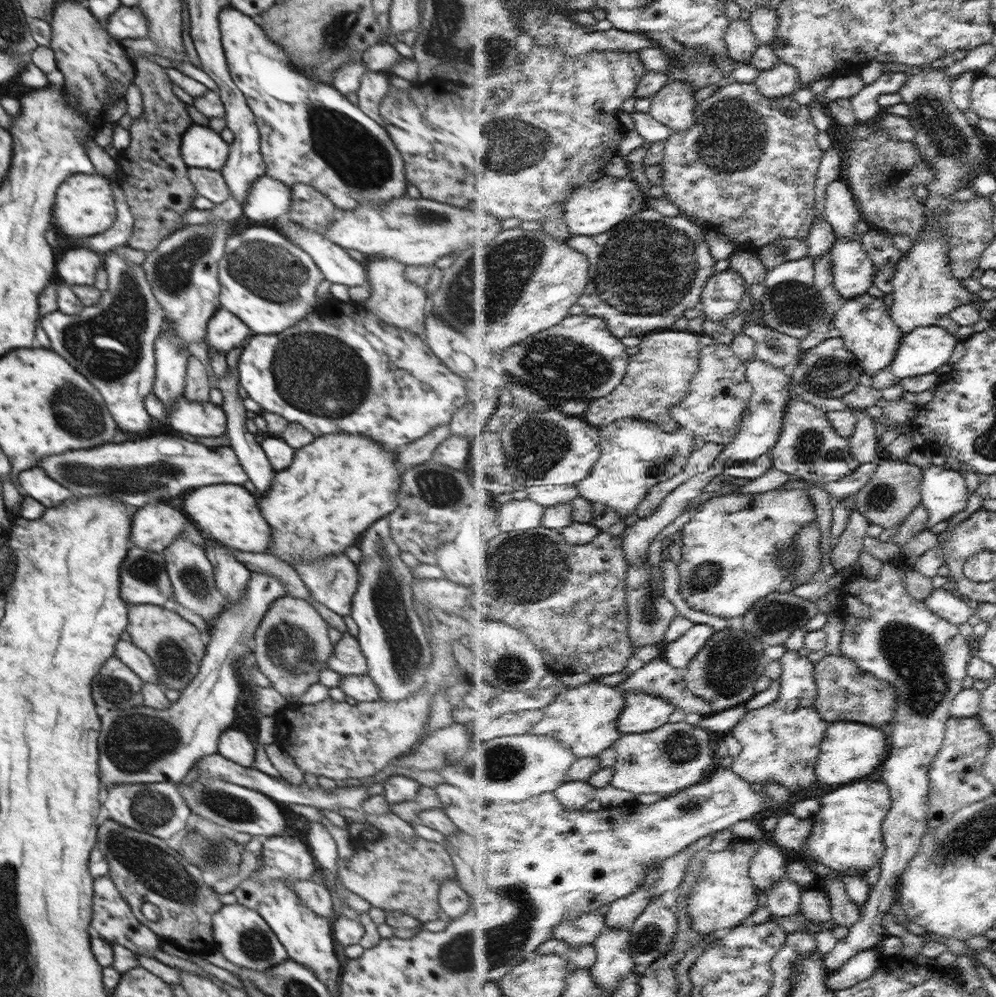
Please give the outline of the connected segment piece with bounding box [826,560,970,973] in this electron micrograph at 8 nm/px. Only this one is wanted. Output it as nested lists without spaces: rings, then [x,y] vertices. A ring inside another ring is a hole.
[[[900,560],[888,561],[884,564],[880,577],[871,579],[860,573],[851,577],[847,583],[856,586],[856,594],[868,594],[868,596],[844,596],[843,604],[846,607],[845,630],[843,631],[843,642],[840,644],[844,656],[852,658],[856,664],[876,674],[882,680],[888,680],[898,688],[898,707],[896,707],[895,728],[892,730],[890,741],[890,758],[886,759],[886,766],[883,766],[883,777],[892,790],[894,804],[885,822],[885,841],[887,852],[881,862],[881,877],[876,886],[872,889],[866,906],[862,909],[861,917],[854,926],[850,928],[849,935],[840,939],[838,946],[827,955],[826,965],[830,973],[842,970],[850,963],[850,958],[858,956],[871,948],[878,948],[883,945],[884,940],[889,936],[884,922],[886,914],[891,913],[894,902],[899,902],[900,877],[906,873],[910,863],[918,855],[921,848],[922,837],[928,829],[928,793],[930,780],[928,770],[932,760],[936,758],[942,746],[945,730],[948,728],[949,717],[951,716],[954,698],[962,690],[962,682],[966,678],[966,666],[970,661],[970,646],[966,638],[960,634],[958,625],[948,622],[937,612],[933,612],[926,606],[926,602],[917,599],[906,587],[906,575],[908,567],[902,565]]]

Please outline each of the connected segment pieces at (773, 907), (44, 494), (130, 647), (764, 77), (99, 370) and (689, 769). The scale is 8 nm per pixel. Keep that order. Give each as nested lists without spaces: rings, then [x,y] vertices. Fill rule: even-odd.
[[[790,876],[776,883],[768,894],[768,908],[776,917],[790,917],[797,915],[803,908],[803,896],[806,890],[800,883],[796,883]]]
[[[36,466],[30,467],[16,475],[21,488],[28,493],[28,497],[32,497],[46,508],[55,508],[72,498],[72,492],[66,490],[66,487],[58,485],[50,476],[46,476],[46,472],[42,468]]]
[[[118,640],[115,656],[128,665],[143,681],[161,686],[158,669],[154,667],[152,659],[134,643]]]
[[[779,61],[775,68],[764,70],[755,81],[761,93],[770,98],[793,95],[799,88],[799,71],[784,61]]]
[[[116,251],[105,255],[103,266],[108,274],[108,288],[102,292],[100,302],[72,316],[51,312],[42,317],[39,325],[50,339],[50,349],[66,358],[99,390],[119,430],[146,432],[150,430],[152,418],[144,400],[156,380],[155,344],[164,329],[166,313],[154,297],[141,264],[128,261]]]
[[[685,721],[668,723],[650,732],[622,734],[615,747],[618,749],[618,760],[615,765],[616,775],[613,784],[636,794],[658,793],[666,797],[680,793],[681,790],[688,789],[694,784],[702,783],[704,772],[716,760],[716,749],[712,746],[712,734],[700,723],[694,725]]]

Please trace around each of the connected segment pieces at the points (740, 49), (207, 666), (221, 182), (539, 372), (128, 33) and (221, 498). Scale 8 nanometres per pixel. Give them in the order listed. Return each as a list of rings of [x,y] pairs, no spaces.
[[[744,18],[732,21],[726,36],[731,57],[746,63],[752,62],[752,57],[761,48],[760,40],[753,30],[751,20]]]
[[[252,571],[248,579],[248,587],[242,591],[242,597],[219,614],[210,625],[210,641],[206,645],[206,652],[202,657],[200,669],[188,686],[181,690],[178,700],[172,702],[166,710],[156,710],[146,706],[128,708],[124,710],[110,710],[101,717],[102,728],[98,739],[99,772],[101,772],[102,789],[108,785],[128,783],[160,783],[181,782],[190,773],[202,756],[218,753],[218,738],[236,718],[236,704],[240,696],[240,682],[238,682],[238,664],[253,648],[254,633],[259,623],[270,608],[270,604],[286,595],[286,585],[268,573]]]
[[[188,167],[188,178],[197,194],[214,204],[224,202],[229,197],[229,188],[219,171]]]
[[[584,312],[506,349],[497,366],[538,390],[552,406],[562,406],[568,400],[592,402],[610,396],[625,382],[631,358],[605,318]]]
[[[120,6],[107,19],[104,25],[108,35],[116,42],[124,39],[142,39],[147,37],[147,21],[139,8]]]
[[[214,484],[202,486],[184,498],[186,514],[202,528],[208,530],[212,538],[220,540],[230,549],[250,553],[268,553],[272,542],[272,530],[268,522],[258,512],[256,498],[242,486],[234,484]]]

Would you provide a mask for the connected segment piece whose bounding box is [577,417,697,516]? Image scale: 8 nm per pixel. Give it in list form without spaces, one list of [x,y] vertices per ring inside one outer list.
[[[626,417],[600,429],[602,458],[592,468],[593,473],[577,487],[589,502],[605,504],[618,516],[638,513],[654,488],[682,474],[697,452],[694,432],[680,428],[680,431],[670,433],[646,419]]]

